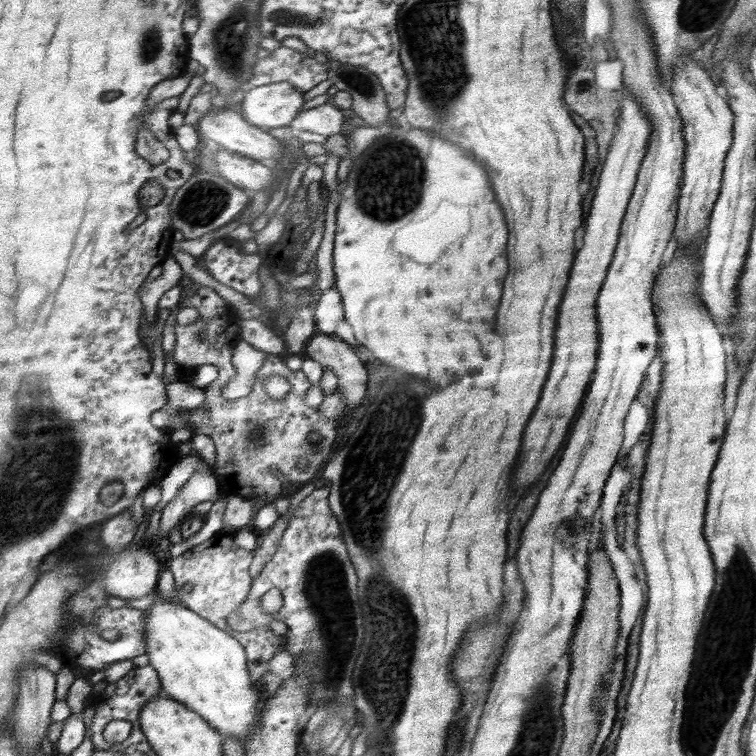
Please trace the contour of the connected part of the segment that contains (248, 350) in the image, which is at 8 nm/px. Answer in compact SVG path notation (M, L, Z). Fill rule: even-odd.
M238 340L234 344L231 364L235 371L232 382L226 383L220 392L226 400L241 399L251 391L256 373L266 361L267 354L257 350L244 340Z

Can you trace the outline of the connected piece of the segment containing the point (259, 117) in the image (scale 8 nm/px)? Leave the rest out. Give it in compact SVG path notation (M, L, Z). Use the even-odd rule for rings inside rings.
M274 82L257 86L244 93L244 99L240 102L240 113L244 114L244 120L250 122L252 126L267 130L286 126L292 122L294 117L300 114L304 100L304 92L296 90L290 82Z

